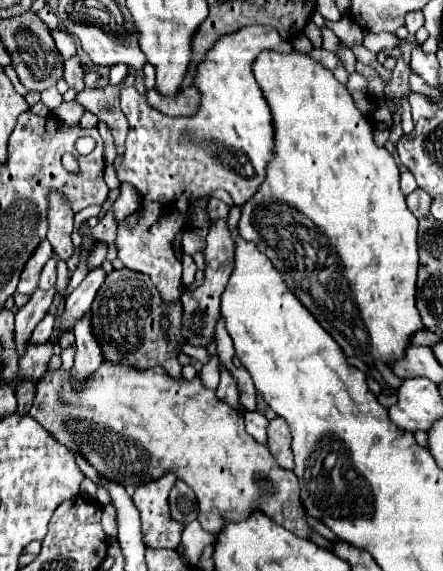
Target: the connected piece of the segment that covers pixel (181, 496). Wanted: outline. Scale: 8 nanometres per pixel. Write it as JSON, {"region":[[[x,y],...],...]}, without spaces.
{"region":[[[178,480],[176,486],[172,488],[170,494],[170,508],[172,508],[172,518],[176,518],[178,522],[190,524],[192,520],[196,520],[196,498],[194,498],[194,490],[186,486],[186,482]]]}

